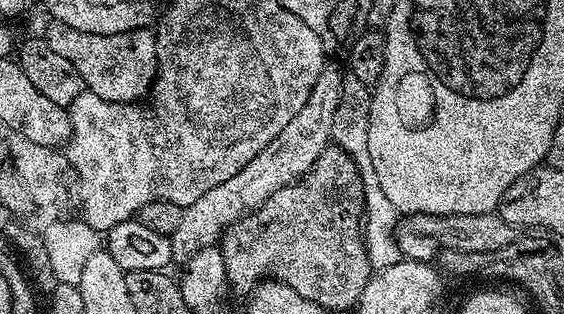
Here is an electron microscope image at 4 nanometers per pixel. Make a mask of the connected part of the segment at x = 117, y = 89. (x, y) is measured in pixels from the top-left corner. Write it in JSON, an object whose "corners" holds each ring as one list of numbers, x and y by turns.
{"corners":[[55,22,48,26,46,39,50,50,74,62,78,74,82,74,87,91,98,94,98,98,106,102,123,104,143,101,151,93,152,83,156,81,156,34,151,27,103,36,83,33]]}

